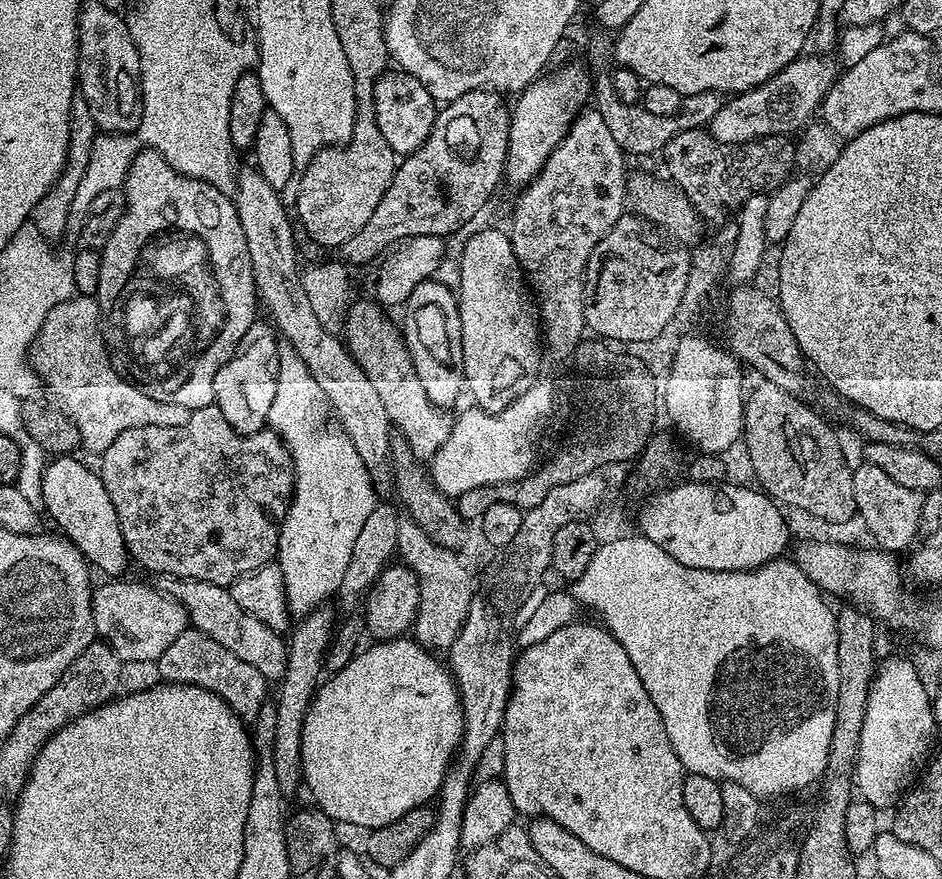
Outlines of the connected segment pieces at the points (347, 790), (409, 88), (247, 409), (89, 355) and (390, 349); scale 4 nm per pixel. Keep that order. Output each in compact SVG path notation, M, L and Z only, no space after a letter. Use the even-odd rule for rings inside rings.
M397 638L383 642L372 642L368 649L365 647L356 653L351 661L340 672L333 672L316 689L316 695L305 716L304 732L301 734L301 766L303 768L303 783L312 791L317 800L319 811L325 812L333 822L341 825L353 824L356 828L371 830L381 828L415 808L423 808L429 802L437 799L444 776L448 773L454 760L454 753L460 747L460 740L464 737L464 711L460 709L460 691L452 678L451 671L444 668L435 660L429 649L423 648L412 638Z
M399 70L384 71L374 82L372 105L378 130L382 130L386 146L390 146L390 150L394 150L397 157L411 156L430 138L438 108L430 90L426 90L426 86L422 86L422 82L418 82L418 78L414 78L410 73Z
M254 322L242 334L242 342L238 342L232 357L214 374L214 403L222 410L222 418L242 436L261 431L267 425L270 406L274 406L274 394L278 390L282 344L269 323L260 323Z
M76 294L51 308L38 330L36 341L28 349L28 363L38 374L43 387L45 384L57 396L59 407L68 413L74 426L78 426L83 451L103 454L122 430L138 426L182 426L192 413L186 406L158 402L158 398L142 394L138 386L116 371L104 344L100 304L90 296ZM52 344L64 344L64 348L52 349Z
M356 300L347 309L342 320L343 343L366 374L366 378L370 378L370 383L378 393L393 429L402 433L406 442L410 442L414 458L421 462L431 462L434 454L442 450L446 438L450 438L453 417L445 409L430 402L430 397L418 378L418 370L414 370L410 350L406 346L403 331L398 327L397 321L395 324L380 304L369 300Z

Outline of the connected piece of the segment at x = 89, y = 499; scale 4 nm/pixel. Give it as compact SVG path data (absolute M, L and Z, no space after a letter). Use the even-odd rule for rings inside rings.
M75 455L58 456L47 461L42 478L43 511L57 524L59 531L84 557L97 573L120 578L130 565L128 547L118 526L118 514L106 486L100 481L99 471L87 468Z

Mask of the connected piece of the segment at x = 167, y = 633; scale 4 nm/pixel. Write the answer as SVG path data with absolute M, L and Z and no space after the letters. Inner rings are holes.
M104 583L108 584L99 585L92 593L92 626L95 635L110 645L122 662L151 665L189 627L184 605L167 591L159 592L148 584Z

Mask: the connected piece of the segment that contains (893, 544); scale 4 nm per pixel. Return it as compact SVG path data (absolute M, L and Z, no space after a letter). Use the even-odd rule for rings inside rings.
M860 462L860 465L852 468L852 481L858 520L864 523L865 530L872 535L871 543L880 551L893 554L900 554L903 548L911 549L912 539L921 535L924 493L894 482L894 478L889 478L884 471L878 470L878 466L867 462Z

